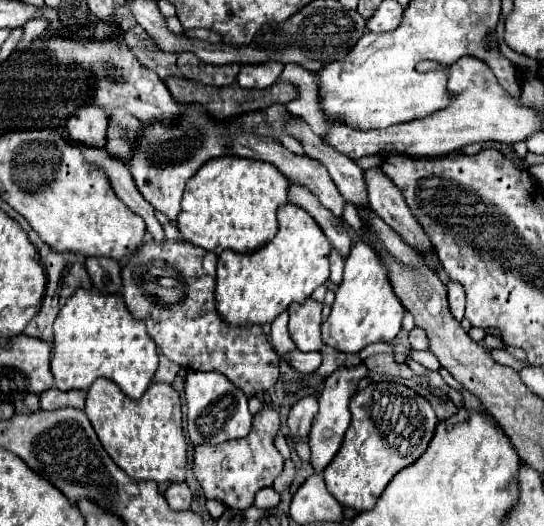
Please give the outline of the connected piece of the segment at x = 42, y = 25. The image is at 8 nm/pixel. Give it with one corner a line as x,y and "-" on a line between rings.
32,19
28,25
24,25
24,39
18,43
16,49
30,49
32,47
32,41
36,37
40,37
48,27
48,21
44,19

